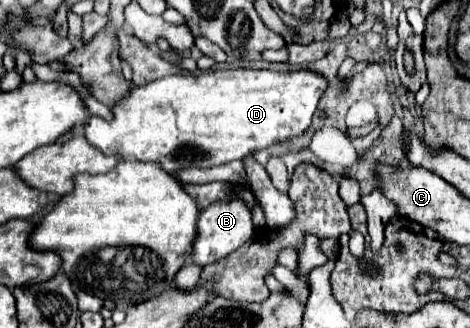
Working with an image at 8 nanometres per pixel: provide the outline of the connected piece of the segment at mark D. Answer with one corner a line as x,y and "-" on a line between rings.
218,69
202,71
200,75
170,75
152,81
144,87
134,87
126,101
120,101
112,113
114,119
108,123
98,115
92,115
86,125
86,139
102,153
120,153
122,159
156,161
170,175
176,175
188,167
216,167
230,161
244,161
248,155
258,153
274,143
284,143
292,137
302,135
320,103
322,93
328,87
328,79
310,69
298,71
268,71
268,69

